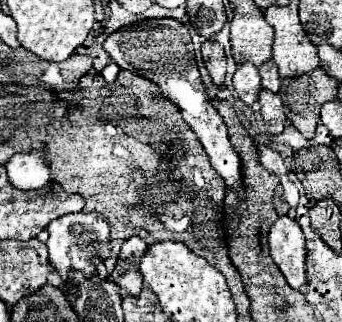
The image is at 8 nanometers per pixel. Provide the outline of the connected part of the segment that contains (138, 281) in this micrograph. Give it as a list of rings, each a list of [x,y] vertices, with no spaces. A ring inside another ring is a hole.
[[[131,237],[123,243],[115,271],[111,279],[125,289],[127,295],[137,295],[143,287],[143,275],[139,271],[139,261],[147,249],[147,243],[139,237]]]

